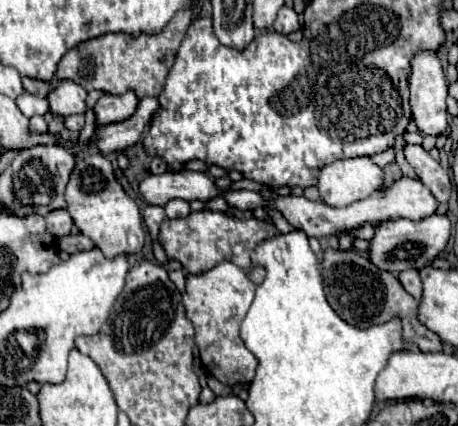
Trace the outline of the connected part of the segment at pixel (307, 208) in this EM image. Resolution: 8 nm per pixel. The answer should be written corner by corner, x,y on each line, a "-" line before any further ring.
400,178
392,188
386,188
382,192
376,192
372,196
368,196
366,200
360,200
360,202
354,202
350,206
344,206
344,208
330,208
326,206
324,202
312,202
312,200
306,200
304,196
296,198
296,196
276,196
272,202
266,202
258,192
250,192
250,190
238,190
238,192
222,192
226,202
232,206
232,208
238,208
238,210
254,210
256,206
274,206
278,208
284,218
298,230
306,232
306,236
330,236
330,234
336,234
338,230
342,228
358,228
362,226
364,222
370,222
372,226
378,226
382,220
386,218
410,218
410,220
420,220
420,218
426,218
426,216
432,216
438,208
438,200
434,198
434,194
420,182
420,180
412,180
412,178

